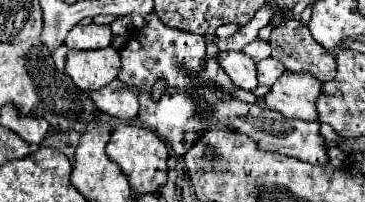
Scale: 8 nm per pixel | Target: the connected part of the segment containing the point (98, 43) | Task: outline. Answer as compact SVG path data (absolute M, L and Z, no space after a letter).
M76 24L66 36L66 48L68 50L100 50L100 48L108 48L110 40L112 40L112 32L110 32L110 26L106 24L104 26Z

